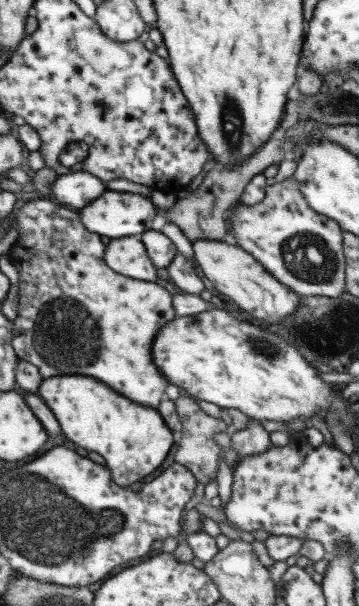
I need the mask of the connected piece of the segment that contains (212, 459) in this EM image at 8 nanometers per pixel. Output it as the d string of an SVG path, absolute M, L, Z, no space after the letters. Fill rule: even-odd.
M180 396L173 401L175 412L181 423L181 433L179 436L178 446L174 452L173 460L175 464L184 466L188 473L192 474L196 483L203 484L215 480L218 470L218 456L223 454L222 462L224 462L224 453L213 440L216 433L225 432L227 425L221 418L212 418L208 414L202 412L197 405L196 400L191 397Z

